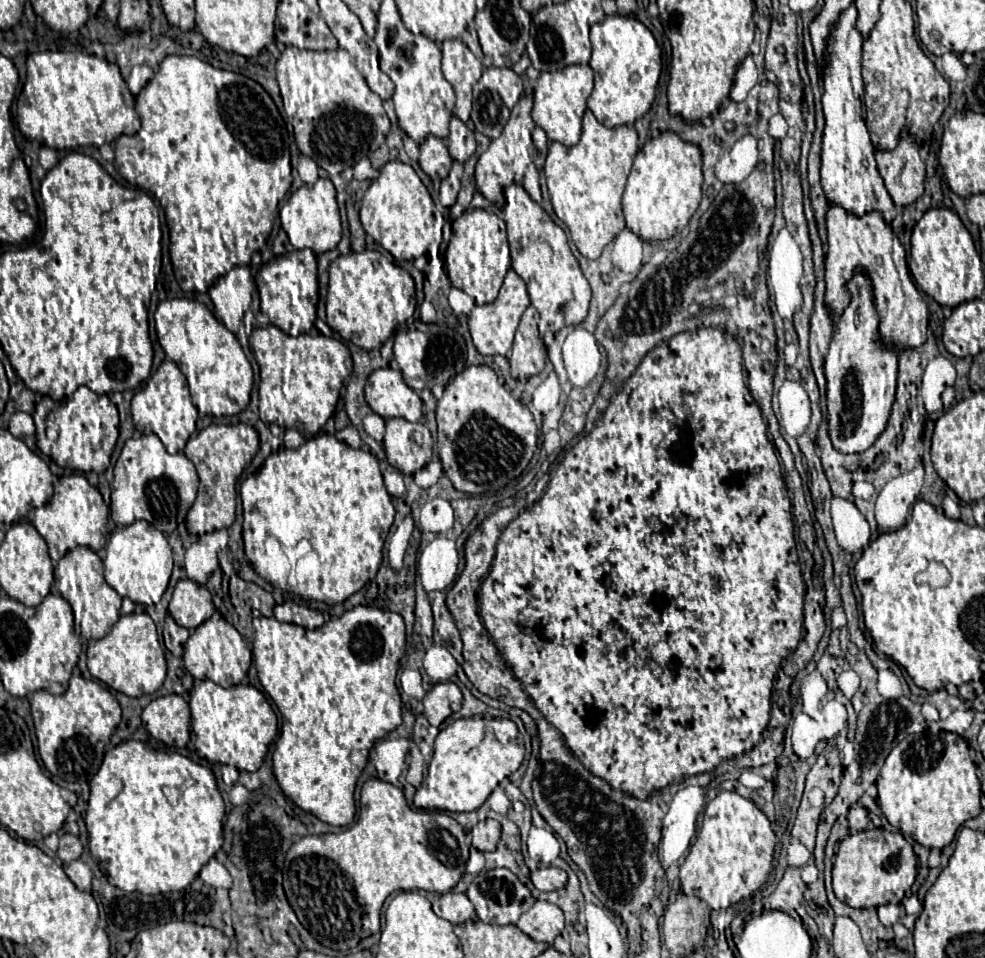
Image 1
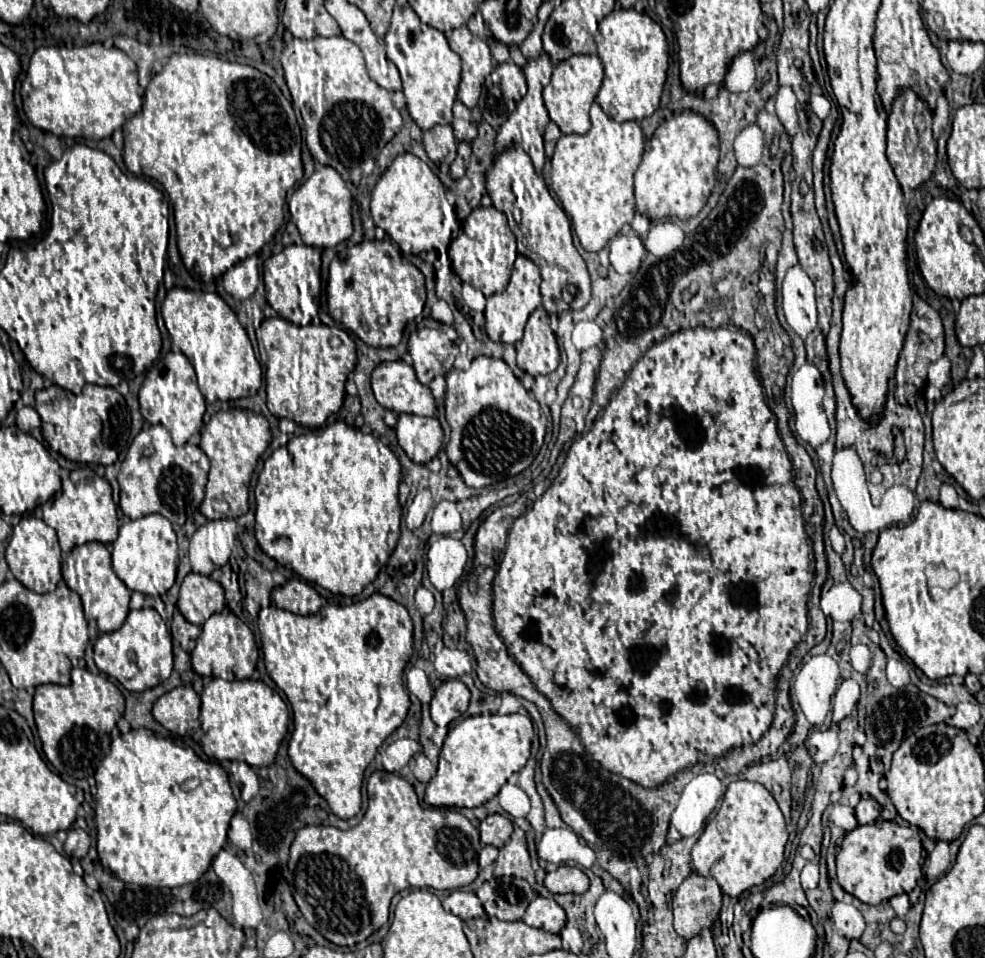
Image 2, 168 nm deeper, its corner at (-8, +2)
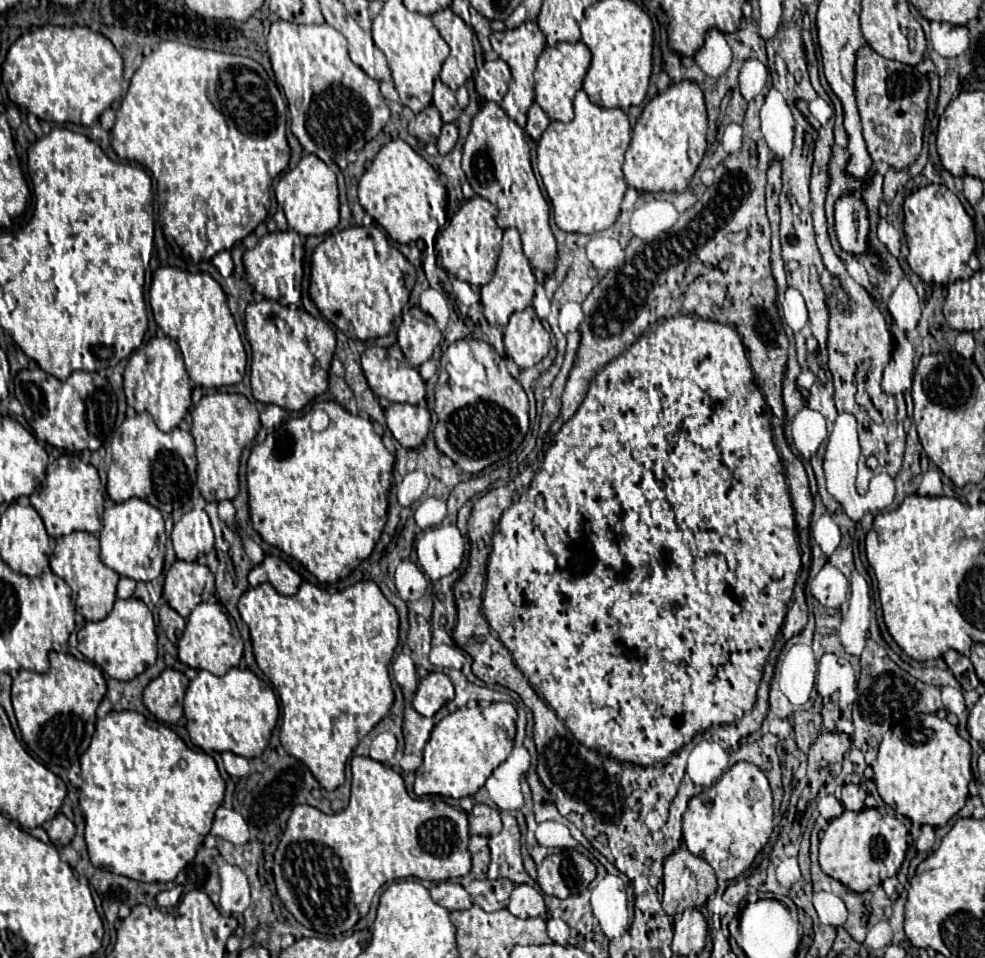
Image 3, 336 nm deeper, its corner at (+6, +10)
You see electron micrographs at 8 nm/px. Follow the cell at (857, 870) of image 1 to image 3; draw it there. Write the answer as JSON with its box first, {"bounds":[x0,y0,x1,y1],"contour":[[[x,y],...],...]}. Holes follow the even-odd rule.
{"bounds":[820,808,908,892],"contour":[[[864,808],[860,812],[844,810],[834,818],[820,838],[820,868],[840,880],[854,892],[866,892],[870,886],[896,876],[908,848],[908,828],[880,808]]]}

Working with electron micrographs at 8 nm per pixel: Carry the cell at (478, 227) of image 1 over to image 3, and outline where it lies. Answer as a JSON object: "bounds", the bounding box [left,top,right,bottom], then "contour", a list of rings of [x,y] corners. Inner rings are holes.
{"bounds":[436,196,502,286],"contour":[[[474,196],[466,200],[462,208],[452,216],[450,224],[438,232],[436,238],[438,262],[450,276],[464,280],[472,286],[484,286],[492,280],[502,242],[502,230],[496,224],[496,212],[498,208],[490,204],[486,198]]]}

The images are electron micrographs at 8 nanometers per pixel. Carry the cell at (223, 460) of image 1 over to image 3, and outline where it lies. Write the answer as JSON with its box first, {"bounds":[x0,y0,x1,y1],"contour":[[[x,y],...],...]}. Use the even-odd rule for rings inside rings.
{"bounds":[190,394,260,502],"contour":[[[208,394],[192,410],[192,430],[190,434],[196,440],[196,456],[198,456],[195,488],[206,500],[222,502],[232,500],[238,490],[238,470],[242,450],[256,438],[260,430],[260,418],[256,406],[242,394]]]}

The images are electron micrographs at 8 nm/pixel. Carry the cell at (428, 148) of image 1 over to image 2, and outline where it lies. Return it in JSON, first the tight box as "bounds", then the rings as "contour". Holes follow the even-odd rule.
{"bounds":[424,126,456,164],"contour":[[[434,126],[424,132],[424,148],[434,164],[450,164],[456,158],[456,138],[452,126]]]}

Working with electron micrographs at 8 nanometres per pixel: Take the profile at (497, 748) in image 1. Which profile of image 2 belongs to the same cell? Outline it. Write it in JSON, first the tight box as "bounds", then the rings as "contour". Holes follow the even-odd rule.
{"bounds":[424,714,532,808],"contour":[[[522,714],[470,716],[454,726],[442,746],[436,776],[428,782],[424,802],[436,808],[476,808],[498,794],[512,772],[520,772],[530,758],[532,722]]]}

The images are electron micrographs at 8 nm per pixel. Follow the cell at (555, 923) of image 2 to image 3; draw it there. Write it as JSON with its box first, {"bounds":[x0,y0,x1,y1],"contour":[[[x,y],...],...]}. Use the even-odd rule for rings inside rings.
{"bounds":[508,884,546,918],"contour":[[[518,884],[512,890],[508,910],[518,918],[532,918],[532,916],[546,916],[546,906],[542,894],[538,894],[528,884]]]}

